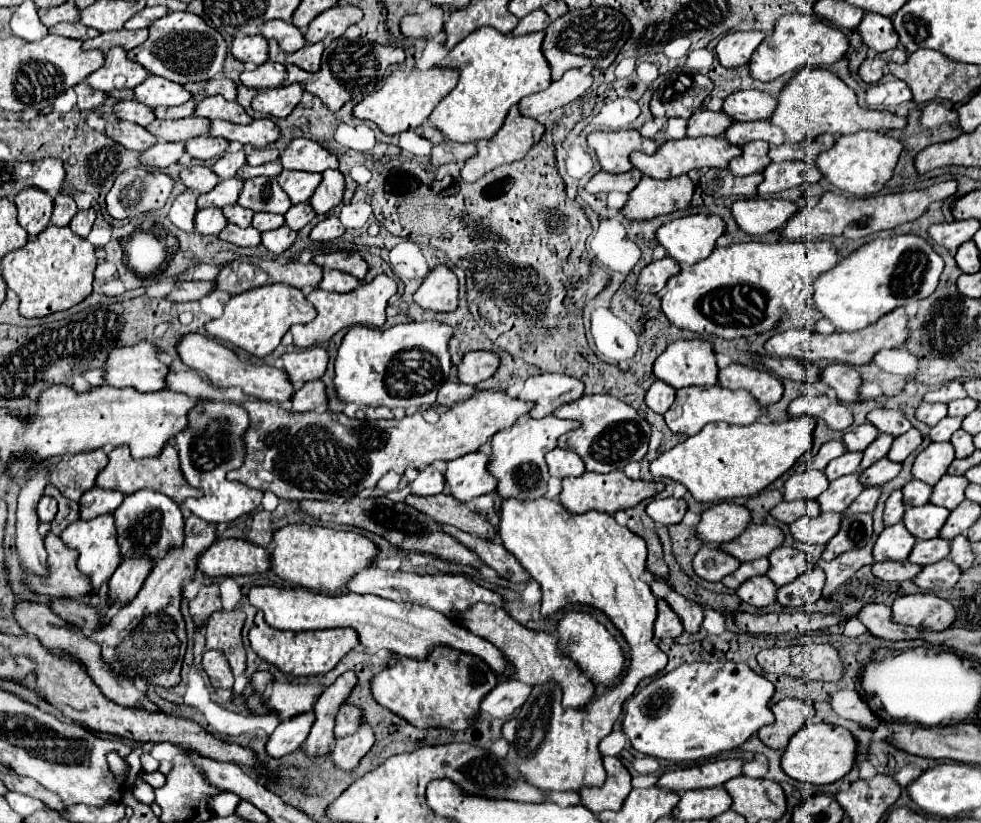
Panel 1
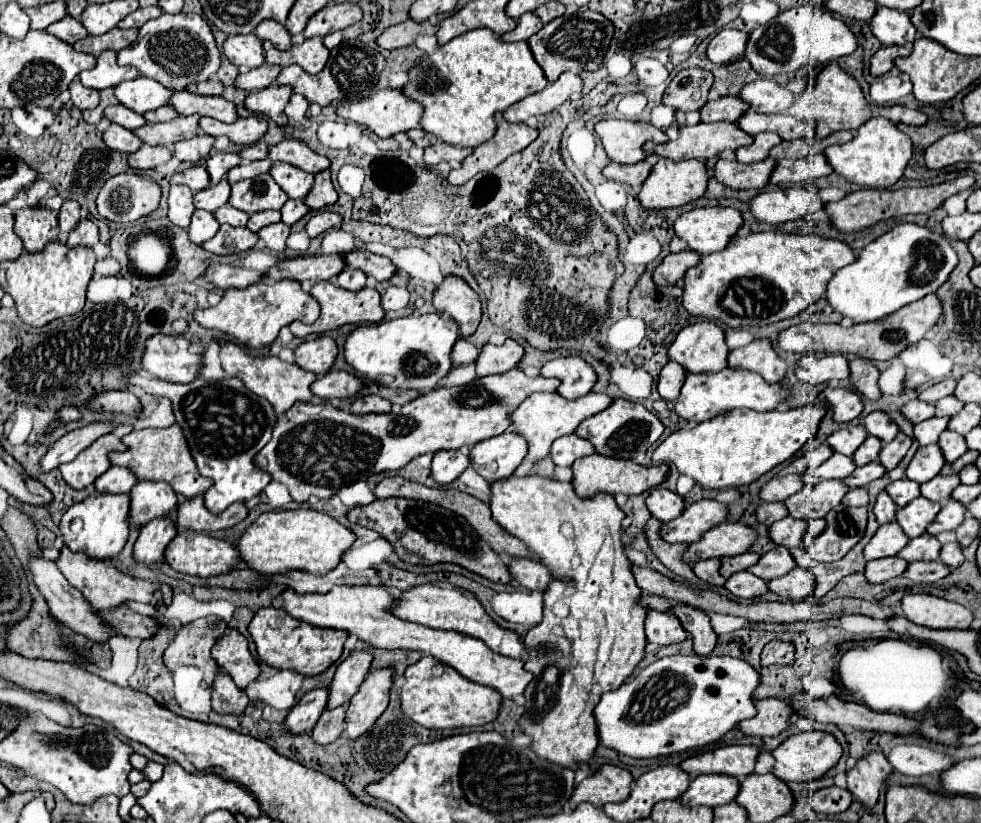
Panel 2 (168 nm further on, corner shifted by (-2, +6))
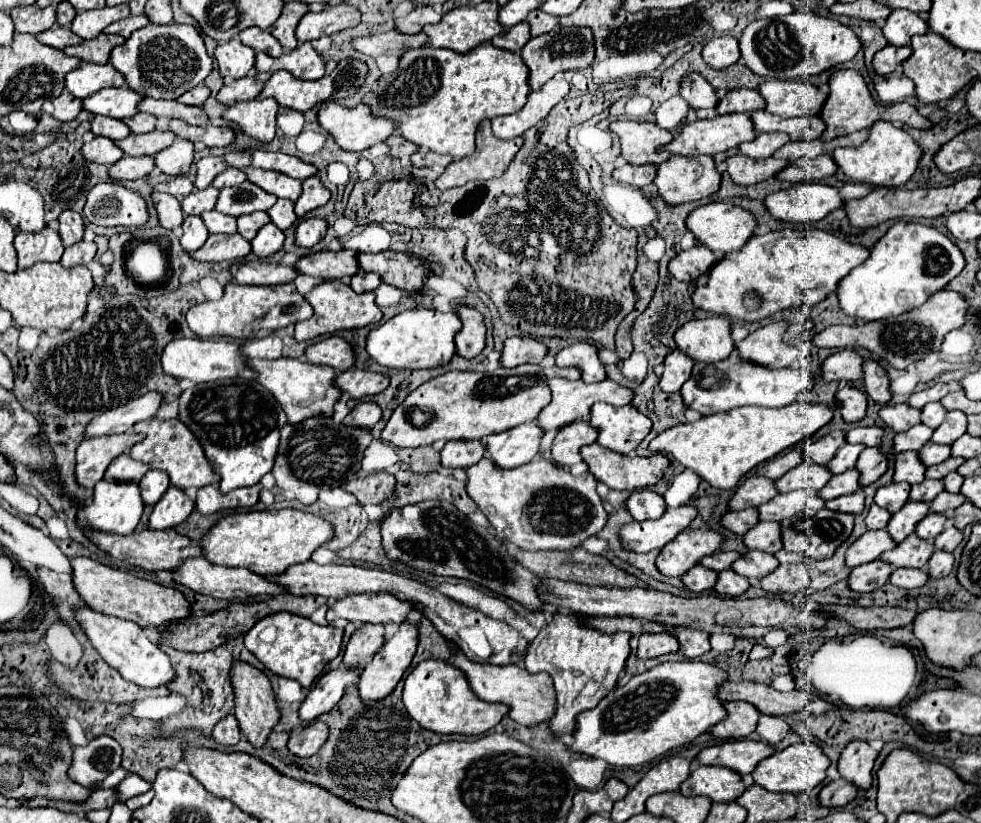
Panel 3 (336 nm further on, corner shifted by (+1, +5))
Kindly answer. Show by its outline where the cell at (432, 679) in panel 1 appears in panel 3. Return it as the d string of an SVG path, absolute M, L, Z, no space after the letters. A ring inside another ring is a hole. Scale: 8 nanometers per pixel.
M423 660L413 672L405 678L403 704L421 726L439 732L439 734L483 734L489 728L497 726L501 718L509 712L505 704L491 704L479 700L461 670L443 660Z

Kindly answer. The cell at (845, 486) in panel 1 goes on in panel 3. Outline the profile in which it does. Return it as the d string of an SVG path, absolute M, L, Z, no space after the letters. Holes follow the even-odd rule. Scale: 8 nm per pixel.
M795 490L787 494L779 494L777 498L763 504L759 510L761 520L785 520L797 514L815 516L821 508L825 508L825 500L817 490Z

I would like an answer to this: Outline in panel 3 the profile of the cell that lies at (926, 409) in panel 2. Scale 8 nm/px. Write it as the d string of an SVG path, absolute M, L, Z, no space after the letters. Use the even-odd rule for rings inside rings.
M887 404L879 410L879 416L887 426L891 426L895 432L905 432L921 422L921 410L911 408L909 404Z

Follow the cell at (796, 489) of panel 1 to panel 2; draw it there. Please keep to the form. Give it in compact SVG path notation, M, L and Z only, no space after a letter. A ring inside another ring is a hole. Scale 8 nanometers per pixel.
M786 475L786 477L772 477L762 489L760 499L762 501L786 501L790 495L800 491L804 487L802 475Z

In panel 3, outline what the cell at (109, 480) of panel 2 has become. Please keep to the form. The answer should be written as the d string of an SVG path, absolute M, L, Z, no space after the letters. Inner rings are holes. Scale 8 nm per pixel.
M125 452L125 454L121 454L119 458L115 458L109 464L109 468L105 472L105 480L109 480L109 482L129 482L129 484L137 484L145 476L147 470L149 468L145 464L133 462L129 458L129 454Z

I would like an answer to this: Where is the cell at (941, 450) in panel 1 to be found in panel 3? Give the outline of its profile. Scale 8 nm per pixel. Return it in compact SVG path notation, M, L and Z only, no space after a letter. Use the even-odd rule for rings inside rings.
M909 450L909 452L901 452L897 454L897 462L895 462L895 482L911 482L911 484L919 484L925 480L925 466L921 464L921 458L917 454L917 450Z

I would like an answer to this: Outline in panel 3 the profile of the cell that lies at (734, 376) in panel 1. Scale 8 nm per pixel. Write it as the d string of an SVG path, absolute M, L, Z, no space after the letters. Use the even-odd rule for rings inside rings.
M773 322L767 324L753 334L749 334L743 342L735 346L741 360L755 362L763 368L787 368L795 358L787 358L789 354L797 354L795 346L789 346L783 340L785 324Z

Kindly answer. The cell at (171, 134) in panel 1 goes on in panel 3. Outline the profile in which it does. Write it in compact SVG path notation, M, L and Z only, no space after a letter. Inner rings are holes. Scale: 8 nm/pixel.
M153 130L147 134L129 134L119 140L117 146L121 146L129 156L155 156L163 148L169 148L175 138L177 136L171 130Z

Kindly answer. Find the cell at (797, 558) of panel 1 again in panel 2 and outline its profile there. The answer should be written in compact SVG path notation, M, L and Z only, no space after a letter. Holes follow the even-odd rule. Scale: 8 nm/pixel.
M774 547L772 551L764 553L760 557L760 561L756 565L752 565L752 569L748 569L748 571L768 583L776 577L790 573L790 569L794 569L794 567L796 567L796 561L792 559L790 551L784 547Z

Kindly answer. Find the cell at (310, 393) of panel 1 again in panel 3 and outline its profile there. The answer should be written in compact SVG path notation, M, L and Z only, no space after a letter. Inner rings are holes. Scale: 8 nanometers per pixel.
M351 368L351 370L337 374L333 384L341 392L347 392L351 398L359 400L363 396L373 396L373 394L379 394L381 390L385 390L389 386L389 378L383 374L369 372L369 370Z

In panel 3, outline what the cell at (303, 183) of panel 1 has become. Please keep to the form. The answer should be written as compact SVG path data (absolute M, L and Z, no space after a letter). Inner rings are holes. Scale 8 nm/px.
M249 166L245 172L247 172L249 182L261 186L269 194L275 194L277 198L287 198L295 202L301 196L301 180L287 178L285 174L275 172L275 170L261 170L253 166Z

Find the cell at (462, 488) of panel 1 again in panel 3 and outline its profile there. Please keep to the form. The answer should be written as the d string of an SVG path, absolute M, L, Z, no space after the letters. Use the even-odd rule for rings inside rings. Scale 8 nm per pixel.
M537 422L521 424L501 434L491 434L487 438L485 450L489 452L493 464L501 470L517 468L527 464L529 460L539 456L539 442L541 442L541 428Z

